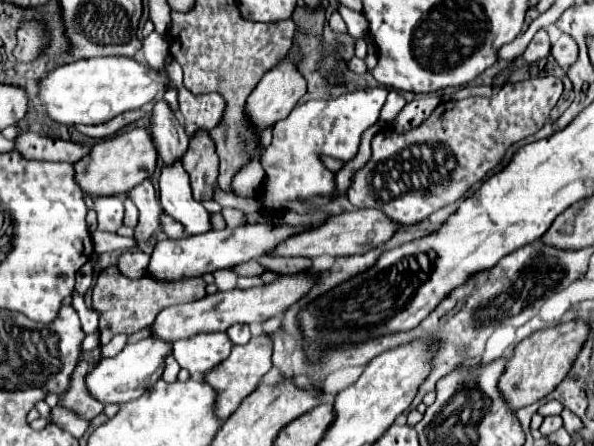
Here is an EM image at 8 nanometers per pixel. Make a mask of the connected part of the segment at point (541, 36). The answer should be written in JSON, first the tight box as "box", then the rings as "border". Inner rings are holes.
{"box":[517,29,551,65],"border":[[[539,29],[535,33],[535,37],[531,39],[531,43],[527,45],[525,53],[521,55],[521,59],[517,61],[517,65],[523,65],[523,63],[535,63],[543,57],[547,57],[551,53],[551,43],[549,43],[549,35],[545,29]]]}

